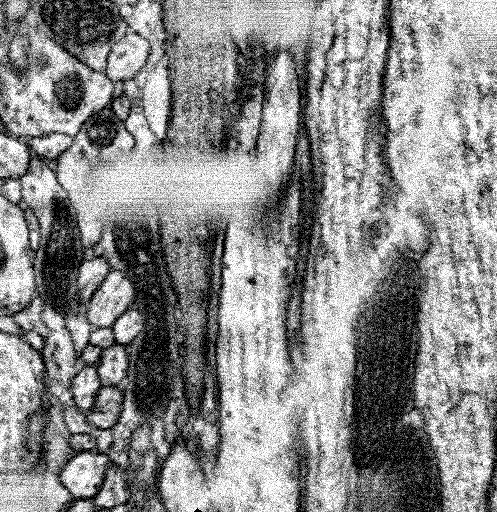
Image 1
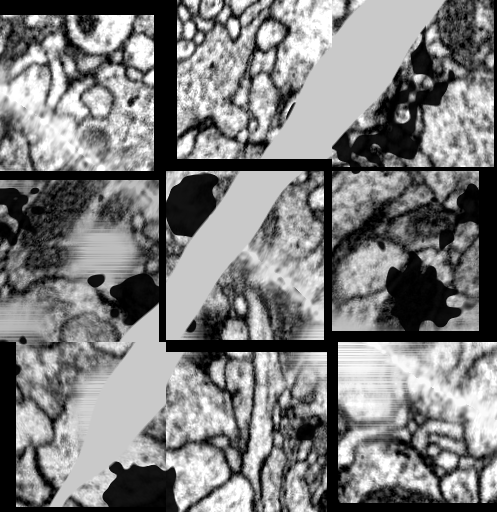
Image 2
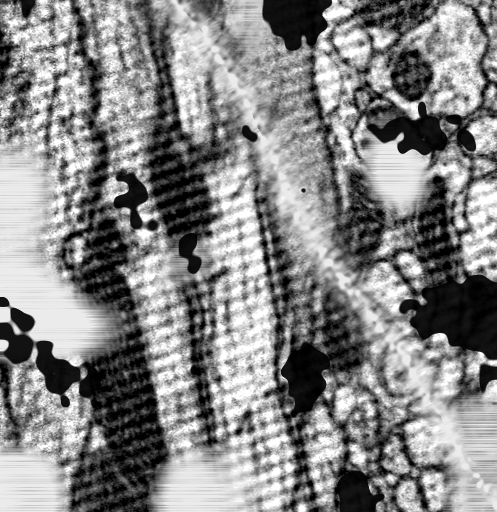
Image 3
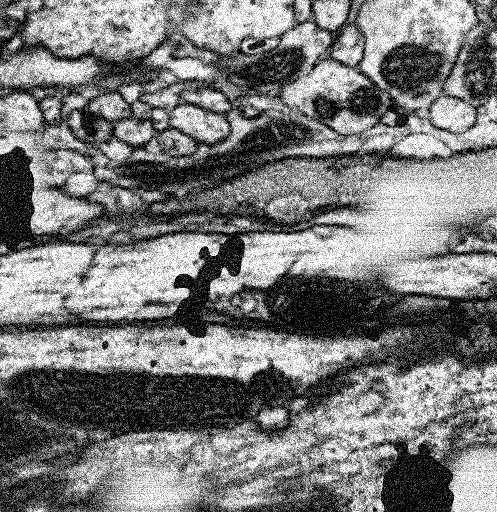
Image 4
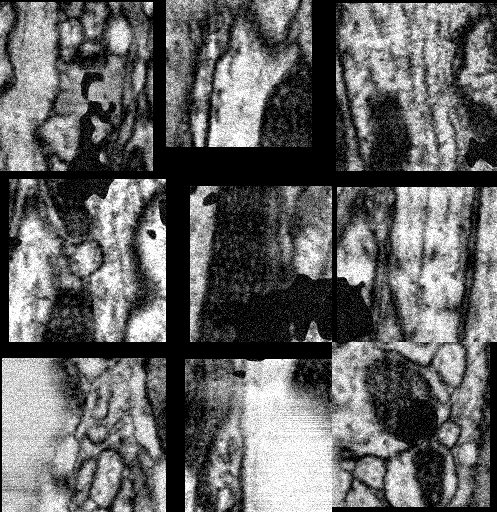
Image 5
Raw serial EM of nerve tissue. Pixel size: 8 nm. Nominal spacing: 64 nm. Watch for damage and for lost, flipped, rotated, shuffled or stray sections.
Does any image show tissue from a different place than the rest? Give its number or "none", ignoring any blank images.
2

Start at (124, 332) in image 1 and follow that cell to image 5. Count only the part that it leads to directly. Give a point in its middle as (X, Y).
(123, 508)

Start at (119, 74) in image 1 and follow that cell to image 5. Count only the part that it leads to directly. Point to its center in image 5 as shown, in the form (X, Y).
(450, 358)

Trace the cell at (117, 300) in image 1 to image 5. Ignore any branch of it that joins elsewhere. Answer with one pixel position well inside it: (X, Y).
(111, 466)

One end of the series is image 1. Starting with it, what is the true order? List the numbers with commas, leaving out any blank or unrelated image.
1, 3, 4, 5

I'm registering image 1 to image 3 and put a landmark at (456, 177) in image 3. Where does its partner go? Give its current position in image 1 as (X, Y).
(34, 195)

